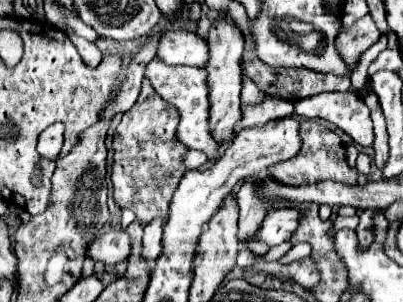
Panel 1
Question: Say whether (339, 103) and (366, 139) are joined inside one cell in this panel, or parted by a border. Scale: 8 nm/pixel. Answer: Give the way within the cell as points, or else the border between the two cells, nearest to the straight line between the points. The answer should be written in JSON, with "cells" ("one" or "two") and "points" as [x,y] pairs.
{"cells":"one","points":[[349,125]]}

